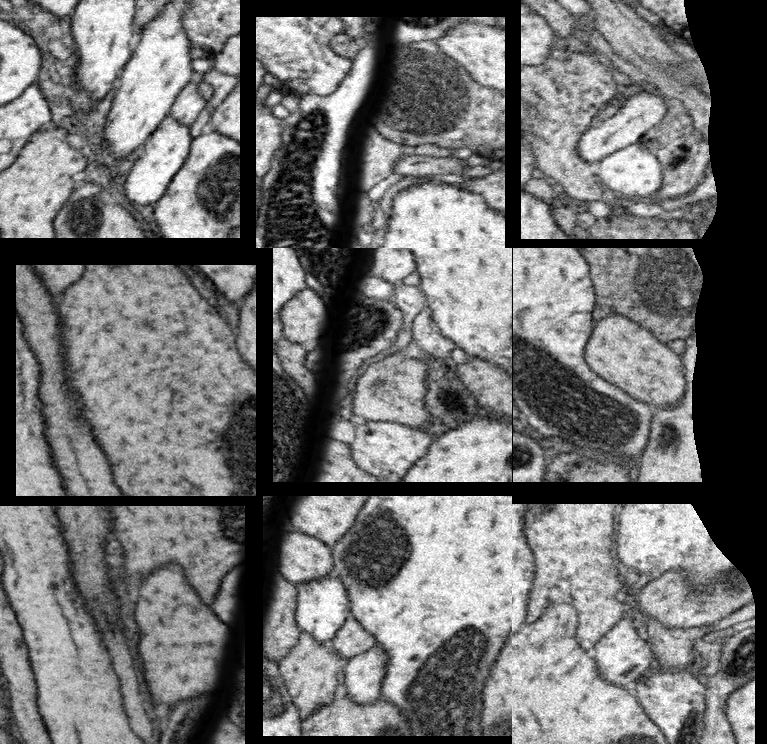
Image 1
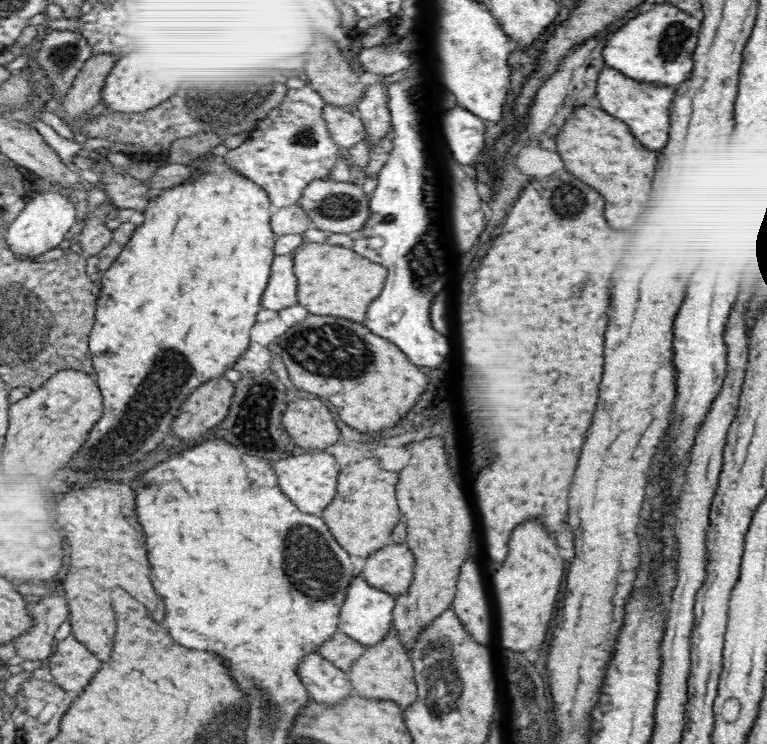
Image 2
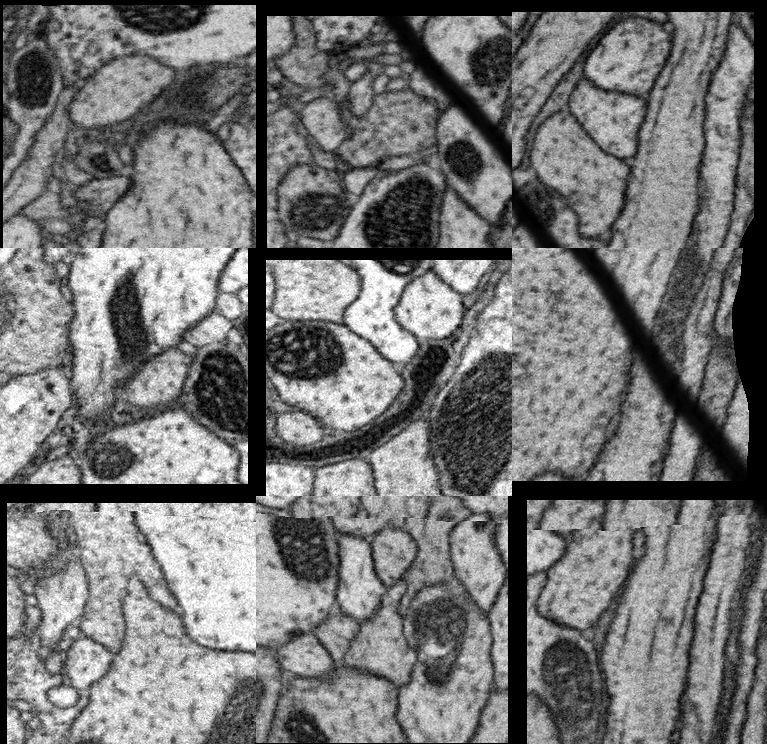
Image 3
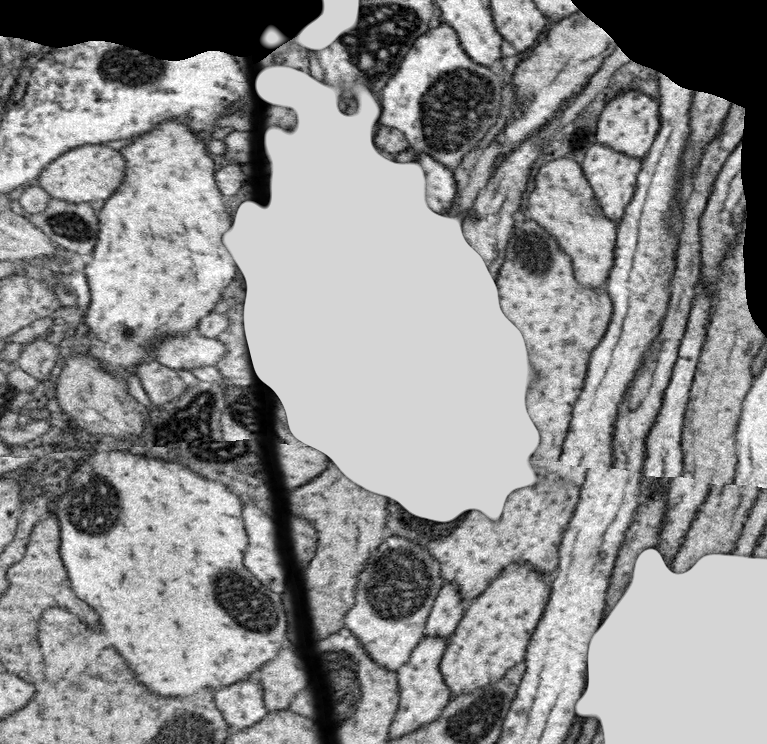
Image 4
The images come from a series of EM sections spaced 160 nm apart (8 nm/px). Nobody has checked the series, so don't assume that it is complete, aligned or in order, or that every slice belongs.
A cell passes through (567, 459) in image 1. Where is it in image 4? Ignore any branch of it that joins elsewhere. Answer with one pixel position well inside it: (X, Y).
(40, 582)

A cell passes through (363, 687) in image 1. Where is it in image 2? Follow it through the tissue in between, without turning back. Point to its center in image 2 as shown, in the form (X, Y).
(329, 685)

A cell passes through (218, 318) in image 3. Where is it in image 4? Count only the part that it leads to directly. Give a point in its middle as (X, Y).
(164, 384)

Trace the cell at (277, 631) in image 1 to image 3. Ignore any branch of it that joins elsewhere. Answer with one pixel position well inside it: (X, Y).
(396, 496)

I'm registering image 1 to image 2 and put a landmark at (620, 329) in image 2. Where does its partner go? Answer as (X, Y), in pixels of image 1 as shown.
(74, 361)

